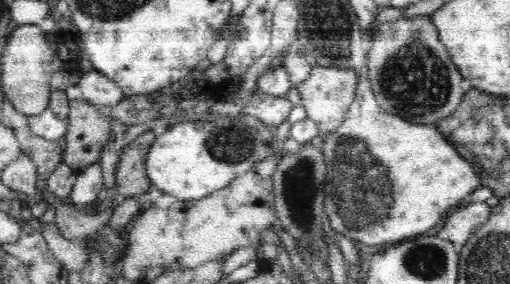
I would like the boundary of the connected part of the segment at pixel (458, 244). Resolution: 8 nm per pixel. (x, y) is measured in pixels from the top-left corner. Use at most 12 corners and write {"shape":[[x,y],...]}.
{"shape":[[486,201],[450,214],[438,236],[459,254],[469,236],[488,220]]}

